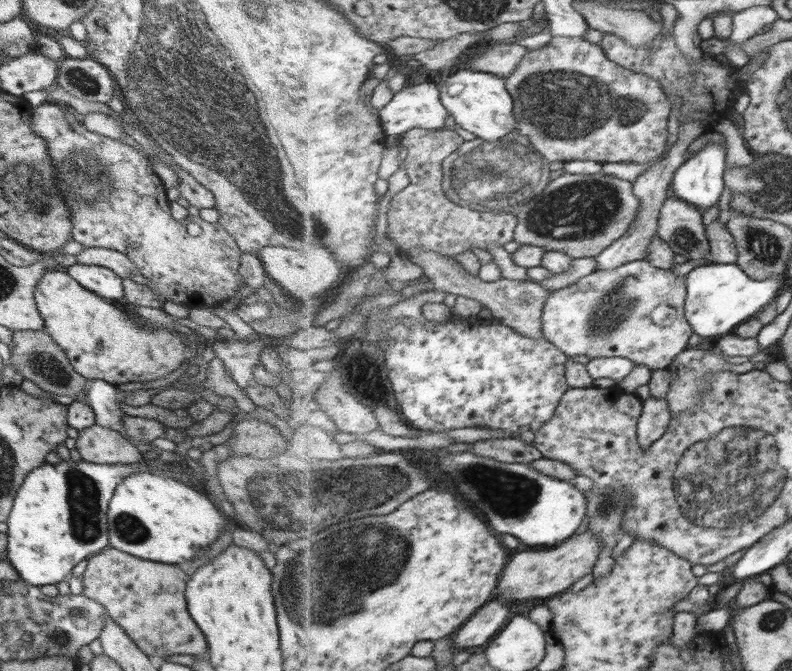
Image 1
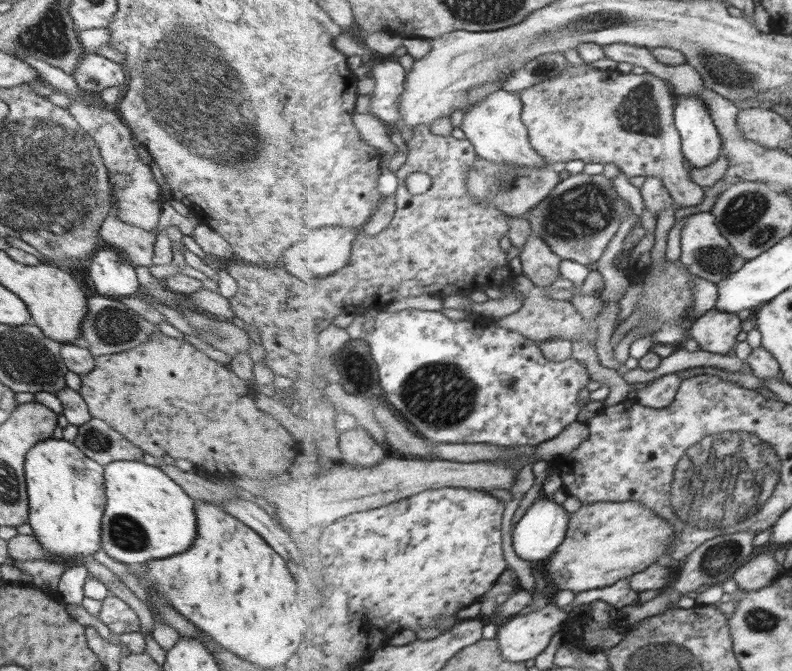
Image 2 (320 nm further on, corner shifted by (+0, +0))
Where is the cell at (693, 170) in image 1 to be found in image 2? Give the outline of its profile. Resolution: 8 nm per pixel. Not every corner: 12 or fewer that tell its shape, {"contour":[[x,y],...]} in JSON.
{"contour":[[678,95],[673,120],[692,168],[723,154],[701,97]]}

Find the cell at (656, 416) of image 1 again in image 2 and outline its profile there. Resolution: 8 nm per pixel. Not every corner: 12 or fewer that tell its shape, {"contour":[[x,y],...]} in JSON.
{"contour":[[667,374],[637,390],[635,401],[667,408],[682,383]]}

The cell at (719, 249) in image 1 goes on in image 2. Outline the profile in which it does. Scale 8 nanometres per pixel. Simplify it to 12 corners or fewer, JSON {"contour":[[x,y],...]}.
{"contour":[[568,65],[525,88],[549,165],[615,164],[703,202],[649,72]]}

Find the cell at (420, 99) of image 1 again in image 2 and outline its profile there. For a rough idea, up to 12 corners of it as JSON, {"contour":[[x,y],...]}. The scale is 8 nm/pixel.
{"contour":[[399,60],[372,64],[370,114],[401,118],[408,70]]}

